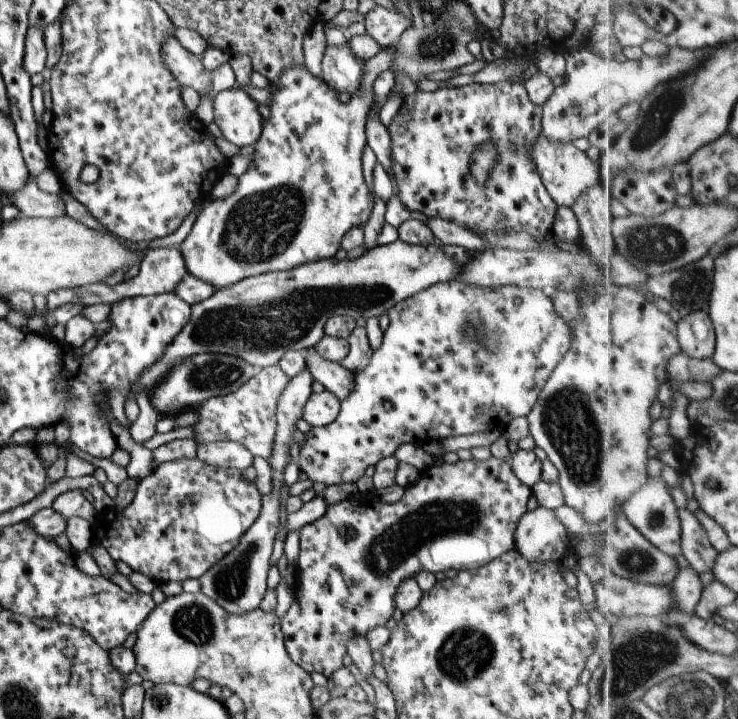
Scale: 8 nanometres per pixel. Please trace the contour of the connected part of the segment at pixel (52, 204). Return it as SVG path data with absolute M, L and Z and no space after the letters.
M28 174L28 182L22 190L8 194L6 197L12 206L18 208L27 217L54 218L66 214L66 204L59 194L40 190L32 174Z

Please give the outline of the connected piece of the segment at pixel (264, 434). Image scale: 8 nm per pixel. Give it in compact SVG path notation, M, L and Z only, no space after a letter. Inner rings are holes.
M272 365L256 373L236 392L206 400L195 409L200 420L192 426L195 431L193 439L197 444L236 441L246 446L252 456L262 456L268 461L272 456L272 442L276 434L276 405L288 382L290 378L280 365Z

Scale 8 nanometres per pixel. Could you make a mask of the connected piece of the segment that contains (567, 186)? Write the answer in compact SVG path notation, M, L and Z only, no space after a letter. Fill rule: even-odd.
M539 135L536 144L530 150L530 156L532 162L536 164L536 170L540 172L540 178L548 194L552 196L557 206L571 207L582 196L582 192L602 183L599 162L595 154L581 143L552 144L550 140L544 140L544 136Z

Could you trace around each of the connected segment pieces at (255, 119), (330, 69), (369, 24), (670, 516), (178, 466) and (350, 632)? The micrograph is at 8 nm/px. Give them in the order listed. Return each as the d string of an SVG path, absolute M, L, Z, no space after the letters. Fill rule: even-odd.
M238 86L217 93L213 99L213 122L218 125L224 138L228 140L228 142L236 144L238 148L256 144L262 134L262 128L264 128L262 124L264 124L264 119L262 115L260 115L257 103L258 102L254 100L252 96L248 96L248 94Z
M349 44L330 46L321 60L322 79L336 92L356 94L364 76L364 62L358 60Z
M376 4L372 10L365 13L365 18L366 34L376 40L382 49L396 46L402 32L412 26L412 18L402 14L396 7L384 8Z
M651 476L648 484L624 504L623 511L627 513L632 524L648 537L648 540L664 552L676 557L683 554L683 517L681 509L674 502L670 488L662 477Z
M184 457L180 460L174 460L173 462L160 463L150 476L138 480L136 491L137 493L134 494L132 503L128 504L123 510L110 510L97 517L94 523L95 542L104 547L116 563L126 562L133 571L146 574L156 585L160 585L164 582L182 583L184 580L188 580L188 578L199 579L207 570L210 570L216 562L220 562L226 554L232 552L232 550L238 546L238 542L240 542L243 534L256 522L256 518L258 518L261 510L262 495L258 492L258 488L255 484L244 480L242 471L236 470L236 468L210 466L210 464L202 462L198 457L192 459Z
M490 457L483 461L477 461L472 458L466 461L458 460L453 464L444 462L427 466L420 472L415 482L405 487L404 495L400 500L394 503L381 502L377 492L357 492L350 494L345 500L328 506L326 514L322 518L318 518L312 524L306 524L306 526L302 526L298 530L298 534L300 534L300 548L296 562L296 582L293 589L294 601L286 614L279 618L284 635L284 646L286 646L291 659L310 674L318 672L323 676L330 677L332 672L336 672L342 666L342 658L344 658L348 642L352 640L353 636L366 637L370 630L378 626L384 626L392 618L392 614L394 614L394 610L397 607L395 596L400 583L406 579L414 579L419 572L431 572L435 575L436 572L446 572L452 568L458 571L476 570L476 568L480 568L488 564L488 562L492 562L498 556L502 556L502 554L506 554L506 552L514 549L516 547L514 534L516 534L517 524L520 518L526 514L526 504L528 504L530 496L532 496L531 489L516 478L509 462Z

